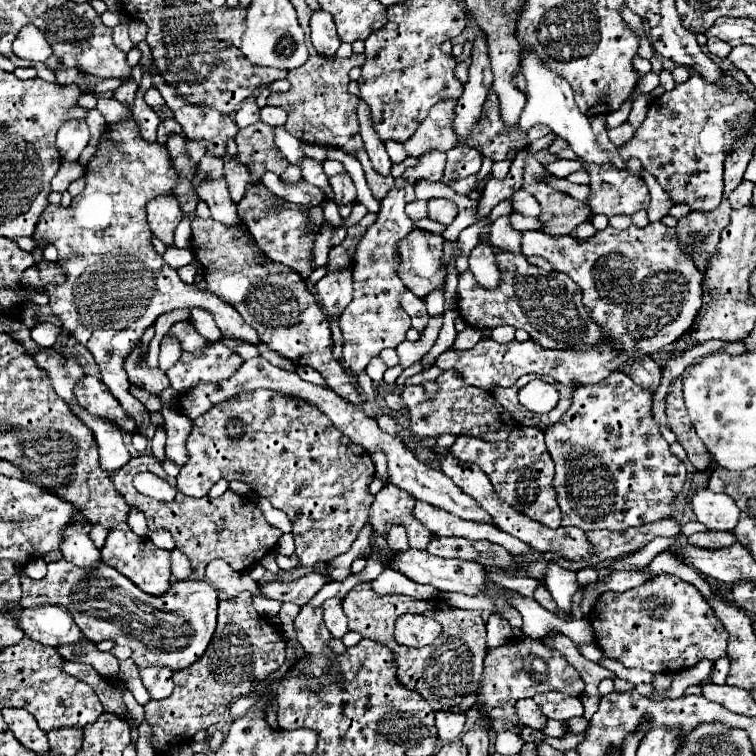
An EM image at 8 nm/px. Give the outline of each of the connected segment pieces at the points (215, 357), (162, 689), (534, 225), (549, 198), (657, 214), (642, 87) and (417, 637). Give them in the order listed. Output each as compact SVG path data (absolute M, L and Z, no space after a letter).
M212 343L201 354L183 352L181 358L167 370L171 386L177 392L193 388L201 382L217 382L234 374L243 359L223 343Z
M147 666L147 668L139 668L139 676L143 686L147 688L147 692L151 694L151 698L161 700L161 698L169 698L173 692L173 670L167 666Z
M513 212L511 216L511 226L515 226L517 230L521 232L527 232L527 230L541 230L543 224L539 222L539 218L529 218L529 216L521 216L517 212Z
M527 156L525 160L525 174L523 174L523 190L535 196L535 200L541 204L541 222L545 224L547 234L553 236L565 236L569 234L577 224L585 222L591 212L585 202L579 202L571 198L569 194L557 192L545 182L539 182L537 176L547 174L545 168L533 158Z
M641 170L639 172L641 180L647 184L649 192L651 192L651 206L647 210L649 214L649 220L651 222L659 222L663 216L669 214L669 210L675 206L675 202L671 200L671 196L661 188L661 184L655 180L653 174L649 174L647 170Z
M649 72L647 76L643 76L641 78L641 82L639 82L639 86L637 86L637 92L643 92L643 94L649 94L653 88L657 88L659 86L659 74L655 74L655 72Z
M403 614L395 624L395 640L403 646L421 648L431 644L441 634L441 624L419 614Z

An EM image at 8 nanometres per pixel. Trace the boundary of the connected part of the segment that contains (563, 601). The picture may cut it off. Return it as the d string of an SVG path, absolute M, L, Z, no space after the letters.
M555 562L547 564L547 578L545 584L553 596L553 600L557 602L557 606L565 612L571 610L571 596L579 590L577 582L575 582L575 572L561 568Z

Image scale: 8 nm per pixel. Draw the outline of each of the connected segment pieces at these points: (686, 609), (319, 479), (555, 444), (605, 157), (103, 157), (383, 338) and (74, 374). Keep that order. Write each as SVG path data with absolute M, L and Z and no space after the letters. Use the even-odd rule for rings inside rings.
M661 574L645 582L643 586L631 588L623 594L603 592L589 612L589 620L595 632L595 642L603 654L611 660L621 662L625 668L641 668L651 674L655 672L679 672L695 666L703 658L715 662L727 654L727 632L723 624L715 618L707 600L701 592L673 574Z
M263 388L237 394L213 406L209 412L205 412L205 416L199 416L193 422L187 448L189 464L185 464L177 476L177 490L193 498L203 498L219 478L245 482L251 490L267 498L275 508L283 510L291 518L295 554L299 556L301 566L313 568L317 562L329 562L347 552L367 522L369 506L375 500L375 496L369 492L369 484L375 478L375 466L369 452L333 428L333 422L317 406L295 396L283 396ZM231 418L239 418L245 424L247 432L239 442L227 438L227 422Z
M615 370L599 384L575 388L571 408L557 424L545 428L547 450L555 462L553 486L563 512L561 526L577 526L585 532L601 528L625 530L671 514L673 502L685 484L685 464L671 454L669 444L659 434L659 426L651 416L651 398L651 392Z
M521 50L521 54L523 54L521 72L527 78L527 104L525 104L523 114L519 118L519 126L523 128L523 132L527 132L537 122L547 124L557 136L561 136L571 146L571 150L577 154L577 158L583 160L585 164L595 164L595 166L609 166L609 164L613 164L611 156L607 154L607 148L597 144L587 116L581 114L579 108L575 106L569 82L565 78L557 76L555 72L551 72L549 68L545 68L541 64L541 60L537 60L537 56L533 56L533 52Z
M133 118L113 124L101 134L97 150L87 162L85 180L87 180L87 188L79 196L73 198L69 208L63 208L63 206L45 208L39 220L39 226L37 226L37 236L33 236L33 238L47 238L51 244L55 244L55 248L59 250L59 266L67 278L63 284L57 284L57 286L51 284L45 290L47 290L49 306L53 308L53 314L61 318L63 326L77 338L79 344L91 350L101 370L101 380L117 396L117 400L121 400L121 406L133 416L133 420L137 420L137 428L141 428L141 434L147 434L151 426L149 414L145 406L129 394L131 384L125 376L123 362L125 362L125 356L137 346L137 340L141 340L145 328L149 328L161 314L173 308L203 306L215 316L215 322L225 338L249 342L255 346L259 346L261 340L257 332L249 324L245 324L245 320L241 318L237 310L229 308L229 304L225 304L223 300L217 300L217 296L213 296L211 292L199 290L195 284L191 286L183 284L181 278L177 278L177 270L175 270L175 278L173 276L165 278L171 272L171 268L157 252L153 252L151 230L145 218L145 204L151 200L151 196L171 194L173 188L181 182L181 176L171 166L171 158L165 146L145 144L145 140L141 138L139 126Z
M429 150L417 158L417 166L407 168L401 178L395 180L395 186L381 200L381 210L375 224L363 234L357 244L353 260L353 300L339 316L339 326L345 338L343 362L349 364L349 370L357 376L361 374L373 356L379 356L383 348L397 348L405 342L405 334L411 328L409 314L399 306L399 296L405 292L401 278L397 276L397 244L403 240L415 226L413 220L405 214L405 184L415 184L421 180L439 182L445 170L445 152Z
M43 348L43 350L33 350L31 354L37 362L37 368L45 370L47 376L51 378L55 392L65 400L65 402L75 402L73 396L73 384L83 376L83 368L75 358L67 358L65 354L53 350L53 348Z

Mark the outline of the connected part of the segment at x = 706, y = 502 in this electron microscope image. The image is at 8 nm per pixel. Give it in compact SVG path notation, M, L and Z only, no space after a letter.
M707 488L697 490L691 498L693 512L701 524L707 526L707 530L717 532L731 532L737 526L739 520L739 508L733 498L727 494L715 494Z

